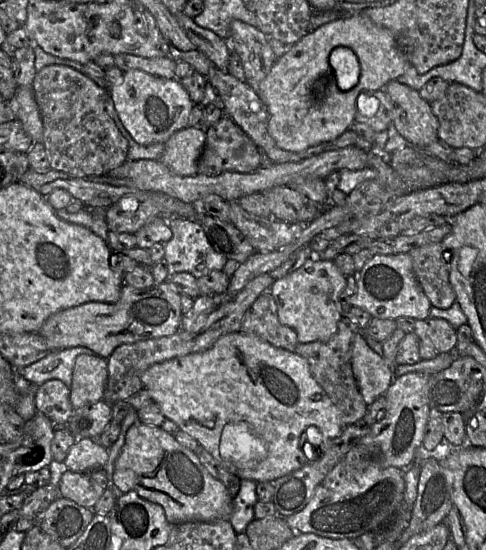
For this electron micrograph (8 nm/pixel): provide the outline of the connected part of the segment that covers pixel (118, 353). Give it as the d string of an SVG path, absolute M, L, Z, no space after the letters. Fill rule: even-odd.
M269 273L255 277L235 297L228 302L222 303L210 313L205 324L195 332L186 332L179 329L172 335L118 346L110 357L106 359L108 379L103 401L112 406L119 401L127 401L128 398L144 388L142 375L152 365L206 351L220 337L229 333L239 332L246 311L263 292L269 291L274 281Z

